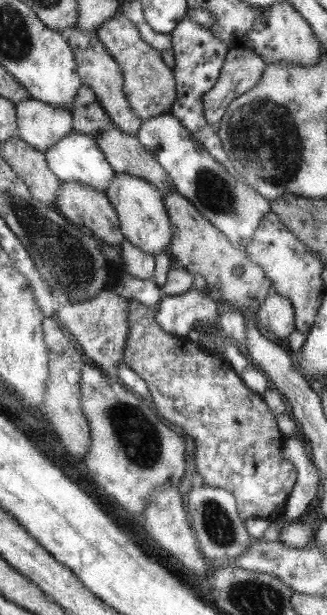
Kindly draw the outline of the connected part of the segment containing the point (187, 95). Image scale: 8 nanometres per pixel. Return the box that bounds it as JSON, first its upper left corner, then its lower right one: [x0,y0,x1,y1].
[170,18,231,168]

